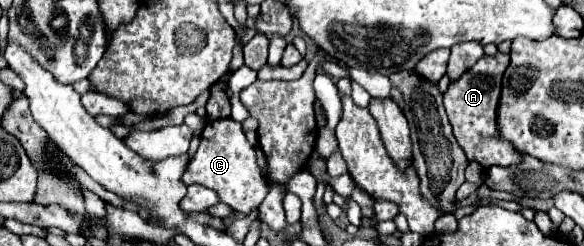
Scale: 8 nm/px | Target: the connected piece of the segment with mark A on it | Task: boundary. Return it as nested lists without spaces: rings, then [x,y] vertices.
[[[497,53],[493,57],[481,57],[473,69],[463,73],[463,77],[449,85],[443,105],[449,117],[449,123],[453,125],[453,135],[459,143],[459,147],[465,151],[469,161],[477,161],[483,169],[489,169],[493,165],[509,167],[519,165],[523,161],[523,153],[511,145],[511,141],[503,139],[499,135],[497,127],[497,107],[499,107],[499,95],[501,95],[501,77],[509,65],[509,55]]]

